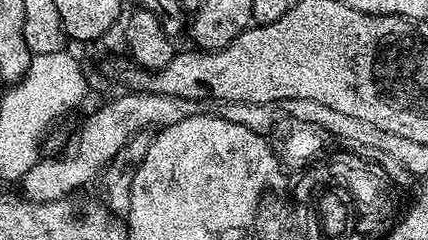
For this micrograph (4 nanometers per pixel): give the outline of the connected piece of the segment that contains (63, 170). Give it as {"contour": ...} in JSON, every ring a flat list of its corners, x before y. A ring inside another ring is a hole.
{"contour":[[149,91,124,93,109,103,104,103,84,124,80,132,64,147,61,155,53,159,41,158,39,163,26,173,22,180,22,194,26,199,48,201,69,196,78,187,84,187,97,178,98,172,108,166,108,162,126,145,131,135,140,131,151,132,153,129,178,125,178,121,186,121,186,117,205,114,206,107,201,100,186,97,170,97,169,95,152,95]]}

